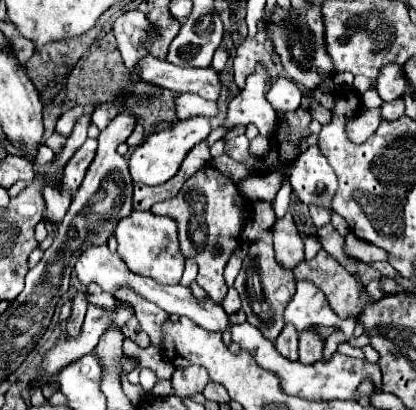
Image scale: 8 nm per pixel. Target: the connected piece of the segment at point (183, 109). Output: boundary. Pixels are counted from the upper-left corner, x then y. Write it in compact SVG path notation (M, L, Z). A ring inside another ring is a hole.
M185 93L185 95L177 97L175 113L177 113L177 119L187 119L187 117L193 117L193 115L213 117L213 115L219 113L219 109L217 109L215 101L207 101L203 97L199 97L199 95Z

